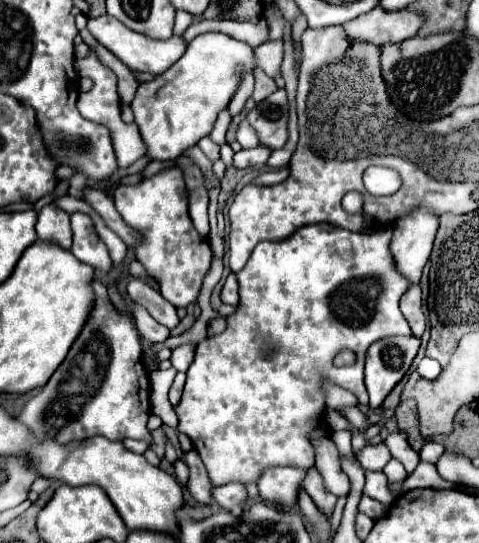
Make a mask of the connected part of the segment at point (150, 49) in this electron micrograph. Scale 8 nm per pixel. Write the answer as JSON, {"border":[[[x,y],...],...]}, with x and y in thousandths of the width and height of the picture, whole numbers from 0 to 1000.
{"border":[[[207,29],[207,33],[186,33],[182,41],[182,52],[186,59],[194,63],[194,70],[215,81],[223,92],[232,92],[261,122],[278,125],[278,129],[290,129],[290,133],[311,133],[319,140],[328,136],[340,136],[361,114],[370,114],[374,103],[386,99],[390,92],[390,81],[382,74],[382,66],[357,66],[353,74],[324,74],[324,70],[307,70],[303,63],[290,63],[290,59],[278,59],[269,55],[265,48],[257,48],[244,33],[232,33],[232,29]]]}

